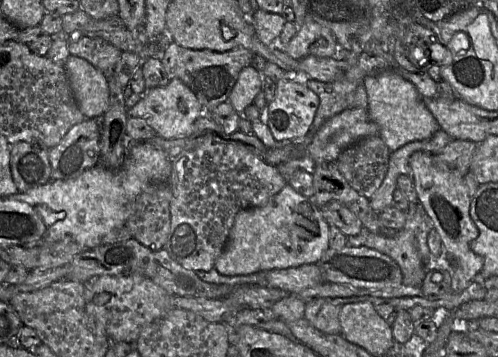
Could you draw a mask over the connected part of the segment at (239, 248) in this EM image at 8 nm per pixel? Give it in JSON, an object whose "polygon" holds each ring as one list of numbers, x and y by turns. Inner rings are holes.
{"polygon":[[287,183,267,204,237,213,225,249,216,260,214,268,222,275,236,276,318,263,329,249,329,228,330,224,321,214,319,206]]}

